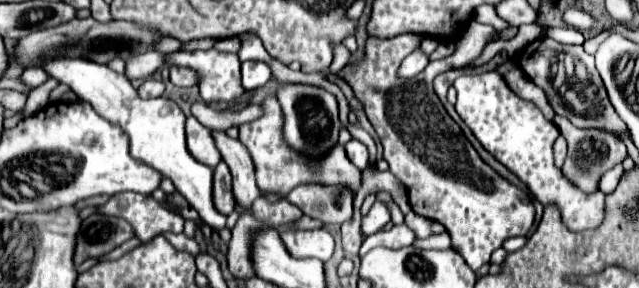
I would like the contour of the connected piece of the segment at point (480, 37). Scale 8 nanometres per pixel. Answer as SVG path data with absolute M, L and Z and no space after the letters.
M472 19L460 35L454 55L430 61L422 73L410 79L400 77L398 69L419 46L418 36L407 33L394 39L370 37L366 41L366 57L340 71L354 87L356 97L362 101L364 111L382 141L384 159L388 161L390 171L408 185L408 199L414 213L442 223L452 237L452 249L464 257L472 271L490 263L492 251L496 251L504 239L530 231L534 223L534 205L526 191L502 179L480 159L462 129L446 113L432 83L436 75L476 61L494 37L500 37L494 27Z

